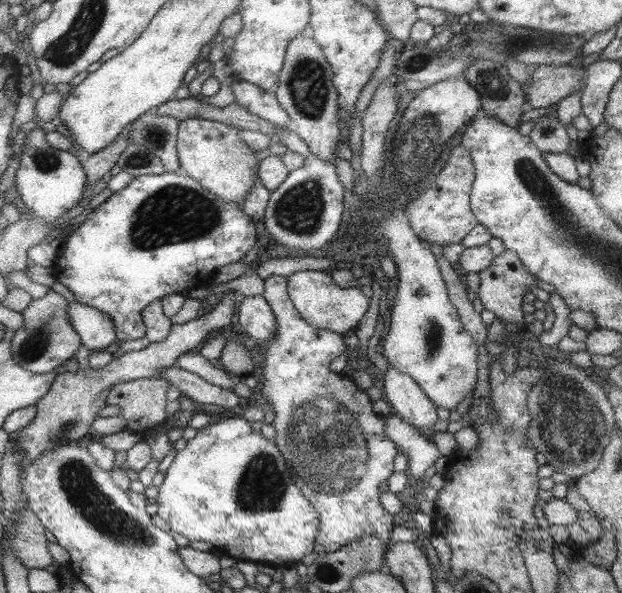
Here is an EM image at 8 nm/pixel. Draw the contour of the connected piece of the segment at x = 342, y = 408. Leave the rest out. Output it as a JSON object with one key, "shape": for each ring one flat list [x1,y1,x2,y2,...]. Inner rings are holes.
{"shape":[[274,275,265,280,265,291,261,294,271,306,277,320,277,335,261,348,266,349,262,362,264,386,262,394,275,412,272,423,276,430,274,440,283,450,287,465,294,475,295,482,302,493,314,504,319,513,319,534,315,538,316,552,323,554,334,552,348,541,357,541,363,534,376,533,390,546,390,532,394,528,393,516,380,506,380,482,388,480,394,473,393,460,398,447,384,434,385,420,378,418,372,410,370,398,360,390,352,380,338,376,328,370,332,358,343,353,343,337,332,330,322,330,311,326,311,323,298,312,289,294,287,277]]}

